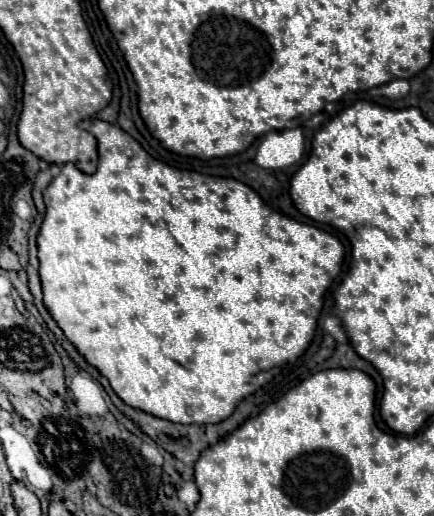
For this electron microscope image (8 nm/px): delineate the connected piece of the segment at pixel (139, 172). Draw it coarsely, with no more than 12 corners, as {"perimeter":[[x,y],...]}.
{"perimeter":[[81,126],[45,306],[125,404],[221,422],[309,348],[337,236]]}

